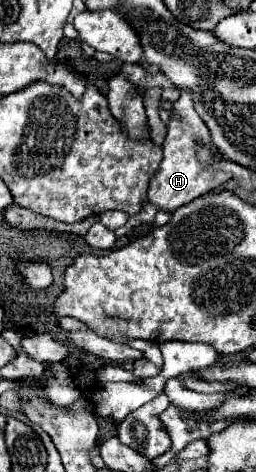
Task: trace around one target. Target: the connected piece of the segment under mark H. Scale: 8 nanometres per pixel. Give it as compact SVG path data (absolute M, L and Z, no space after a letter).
M181 91L179 101L173 103L173 115L167 123L167 137L163 143L163 161L161 161L159 169L155 171L151 185L149 185L147 195L149 195L151 205L157 205L163 211L175 211L175 209L191 203L199 195L207 193L209 189L231 179L231 175L227 175L215 167L203 167L197 159L197 151L195 151L197 145L215 147L211 141L207 125L203 123L203 119L193 109L191 95L187 91Z

